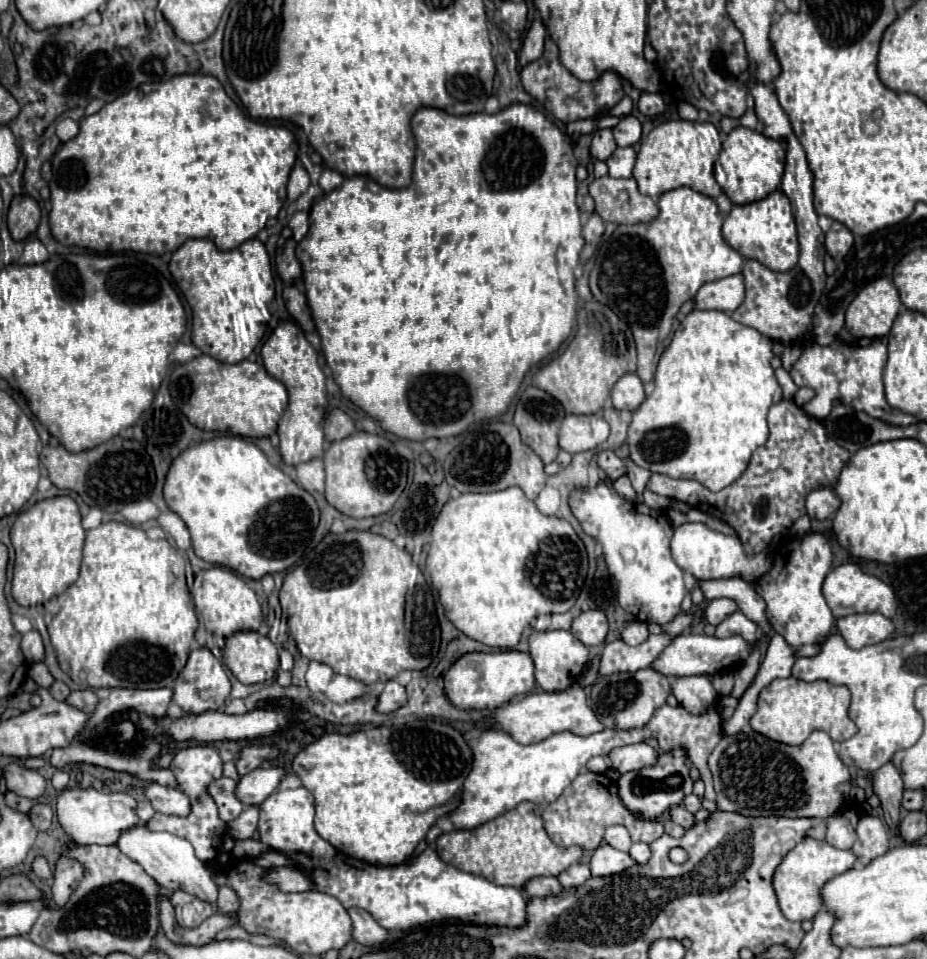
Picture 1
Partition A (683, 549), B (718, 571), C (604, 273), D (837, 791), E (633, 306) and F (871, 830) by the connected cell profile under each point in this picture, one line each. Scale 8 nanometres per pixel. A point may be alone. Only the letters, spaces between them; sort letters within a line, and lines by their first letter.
A B
C E
D
F

